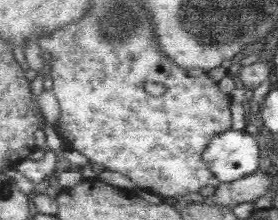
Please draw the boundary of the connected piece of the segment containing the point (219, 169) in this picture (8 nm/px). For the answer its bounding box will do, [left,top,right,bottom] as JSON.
[202,128,259,183]

